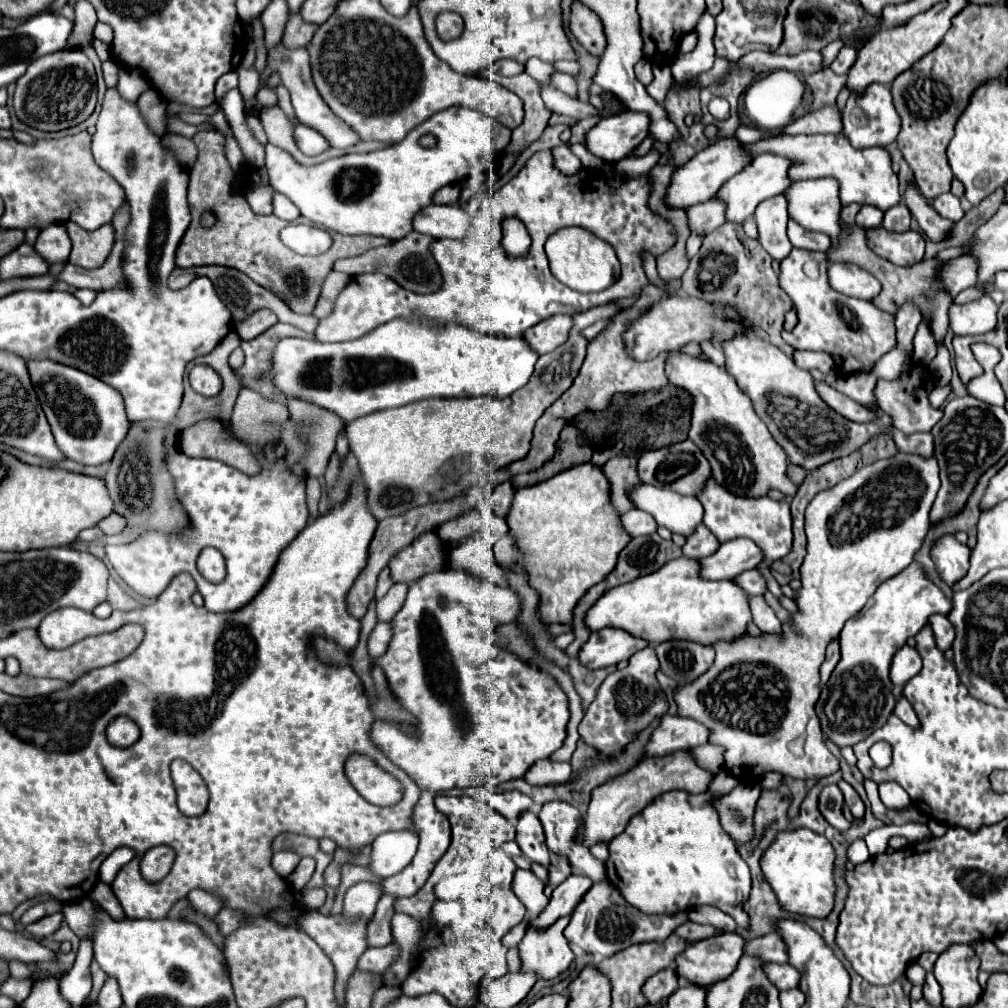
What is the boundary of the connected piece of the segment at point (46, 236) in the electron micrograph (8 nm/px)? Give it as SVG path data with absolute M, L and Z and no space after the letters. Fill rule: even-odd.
M54 222L54 224L48 224L46 228L42 228L42 232L36 240L36 250L40 256L46 256L46 260L50 264L68 260L70 238L68 238L66 226L62 222Z

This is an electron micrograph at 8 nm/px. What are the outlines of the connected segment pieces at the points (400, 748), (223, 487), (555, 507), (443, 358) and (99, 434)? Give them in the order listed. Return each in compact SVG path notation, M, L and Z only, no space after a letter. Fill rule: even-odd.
M444 570L422 576L420 580L410 584L406 602L392 620L394 624L392 642L388 646L388 652L376 662L386 672L386 678L396 698L404 704L406 710L410 710L420 720L416 724L420 730L420 738L414 740L406 736L398 728L398 724L390 724L384 720L374 722L370 736L372 742L396 766L406 770L418 782L418 786L422 788L422 796L412 814L414 828L420 836L416 858L402 872L384 880L384 894L394 894L394 896L416 894L428 880L440 856L448 850L450 822L434 806L434 796L438 790L484 786L488 784L488 780L494 786L498 786L512 778L522 778L534 762L548 758L554 750L558 750L564 744L568 736L566 732L566 726L570 722L568 696L560 688L560 684L538 666L522 660L520 656L504 648L498 648L490 640L490 634L496 632L500 624L512 622L518 614L520 614L520 600L512 590L482 582L478 578L472 578L470 574Z
M286 420L286 424L282 424L282 428L288 428L288 444L280 442L274 448L260 448L260 446L250 446L252 452L256 454L256 458L262 464L262 472L256 476L246 476L240 474L236 468L228 466L224 462L206 459L206 458L190 458L186 454L182 454L174 444L176 444L176 434L170 432L168 440L166 440L166 454L168 454L168 470L174 476L174 484L176 484L176 492L180 502L184 504L184 508L188 508L188 516L190 516L190 532L184 532L184 536L166 536L162 532L144 532L136 542L126 544L126 546L106 546L106 556L110 560L110 564L114 566L116 574L140 596L146 598L158 598L160 592L164 592L164 588L170 584L170 580L182 572L188 572L196 584L198 584L198 592L204 598L204 606L210 612L236 612L240 608L244 608L248 602L252 602L252 598L256 598L256 594L266 586L266 582L270 580L276 560L280 556L280 552L302 532L302 528L308 524L308 508L306 508L306 472L300 466L300 456L304 454L304 444L298 440L296 434L296 424L292 420ZM212 546L216 550L222 552L224 560L226 560L226 578L220 584L212 584L208 582L196 568L196 560L198 554L206 548Z
M592 462L568 468L540 484L520 488L506 522L522 552L518 564L528 570L528 582L542 596L540 618L546 624L568 624L584 592L616 568L620 550L632 540L624 526L620 526L620 514L612 508L610 484L602 466Z
M396 318L392 322L382 324L380 328L372 330L370 334L366 334L358 340L340 342L340 344L318 342L314 338L280 340L270 356L270 366L272 366L270 382L276 388L280 398L298 398L298 400L316 404L320 408L326 408L326 410L334 412L346 428L348 422L352 422L360 416L366 416L370 412L398 408L398 406L404 406L404 404L410 404L416 400L424 400L424 398L432 398L432 396L458 398L458 396L488 394L494 398L506 398L508 394L516 392L520 386L528 384L538 358L540 358L540 354L536 350L532 350L522 336L504 338L504 336L480 334L462 324L436 326L434 322Z
M28 360L26 366L62 454L74 462L90 466L110 462L130 426L120 392L90 374L84 374L70 366L56 364L52 360Z

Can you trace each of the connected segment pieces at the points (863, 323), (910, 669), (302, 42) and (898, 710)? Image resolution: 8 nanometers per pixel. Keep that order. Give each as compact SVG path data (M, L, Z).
M794 248L780 264L780 286L792 298L798 310L798 324L784 340L798 350L820 350L832 356L836 372L870 372L876 362L896 348L894 316L876 308L868 300L842 296L828 284L828 254Z
M902 646L890 664L890 680L892 686L904 686L908 680L918 674L918 654L910 646Z
M294 12L290 14L286 30L284 30L284 44L288 48L302 48L312 40L316 28L318 26L308 24L306 20L300 20L300 12Z
M900 696L900 698L896 698L896 708L894 708L894 714L896 716L900 716L908 726L918 726L918 718L916 718L916 712L914 712L914 708L912 708L912 704L904 698L904 696Z

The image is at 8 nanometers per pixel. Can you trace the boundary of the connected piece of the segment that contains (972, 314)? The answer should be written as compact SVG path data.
M982 296L964 306L950 306L950 328L956 334L986 334L996 326L996 304Z

